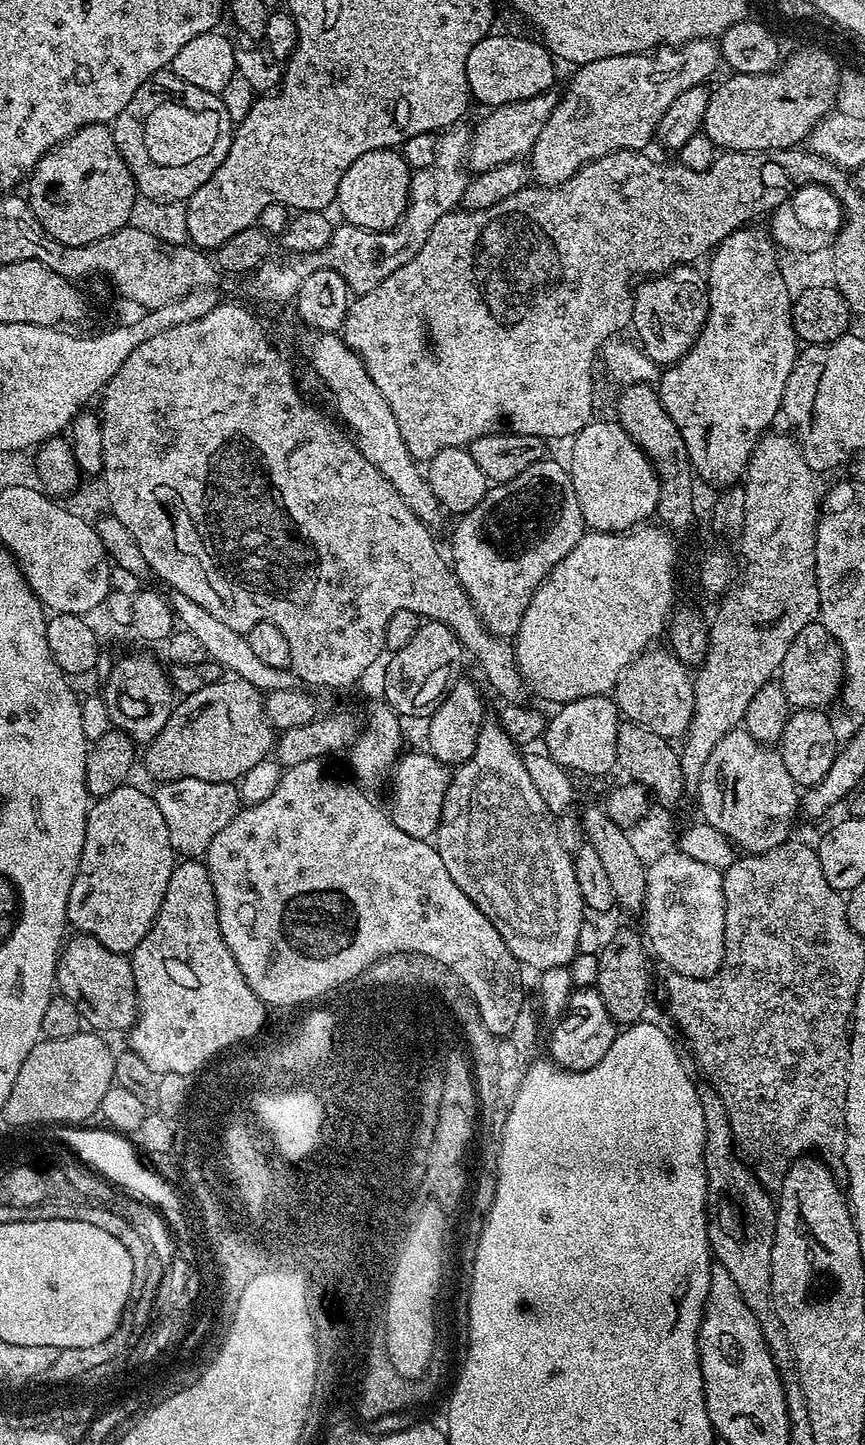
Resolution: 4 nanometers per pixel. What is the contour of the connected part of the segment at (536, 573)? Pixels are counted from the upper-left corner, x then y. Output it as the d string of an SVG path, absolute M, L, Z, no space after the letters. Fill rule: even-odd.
M551 458L534 462L534 466L522 470L518 478L489 487L482 502L457 520L460 521L452 532L452 571L466 590L485 628L496 636L515 637L522 614L526 606L530 606L530 598L534 598L540 583L552 573L558 562L562 562L562 558L566 558L566 554L570 554L570 550L574 550L574 546L578 546L586 531L578 494L574 494L571 471Z

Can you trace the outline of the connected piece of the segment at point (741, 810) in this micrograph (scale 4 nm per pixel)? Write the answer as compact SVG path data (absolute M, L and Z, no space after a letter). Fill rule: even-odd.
M740 726L714 746L694 796L700 800L702 820L720 830L744 854L774 850L774 846L785 843L792 819L798 815L798 789L779 751L758 743Z

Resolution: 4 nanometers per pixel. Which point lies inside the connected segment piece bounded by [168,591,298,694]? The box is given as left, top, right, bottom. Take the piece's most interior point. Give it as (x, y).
(229, 648)

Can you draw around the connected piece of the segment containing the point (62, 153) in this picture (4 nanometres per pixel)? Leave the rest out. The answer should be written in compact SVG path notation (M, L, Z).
M91 124L79 128L70 138L66 138L61 144L55 144L32 167L27 184L26 199L34 218L38 218L47 236L66 246L86 246L90 242L98 242L98 238L106 238L106 234L114 234L131 221L128 219L136 208L136 200L138 201L136 183L114 142L108 124Z

